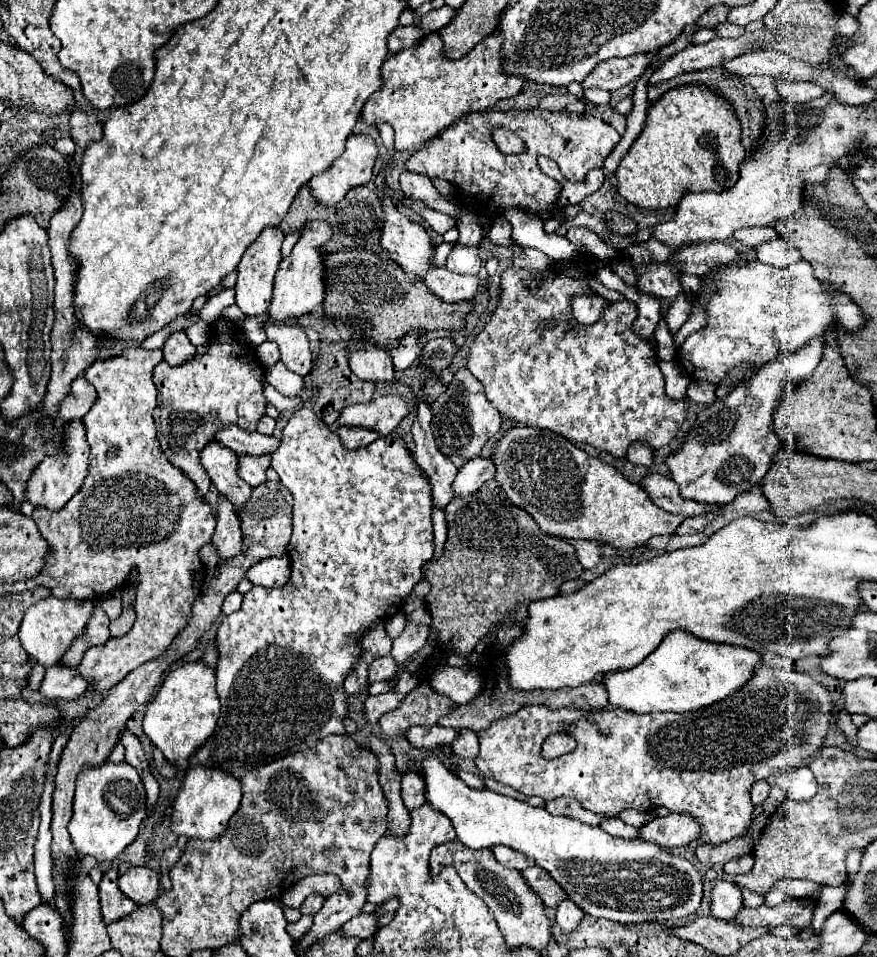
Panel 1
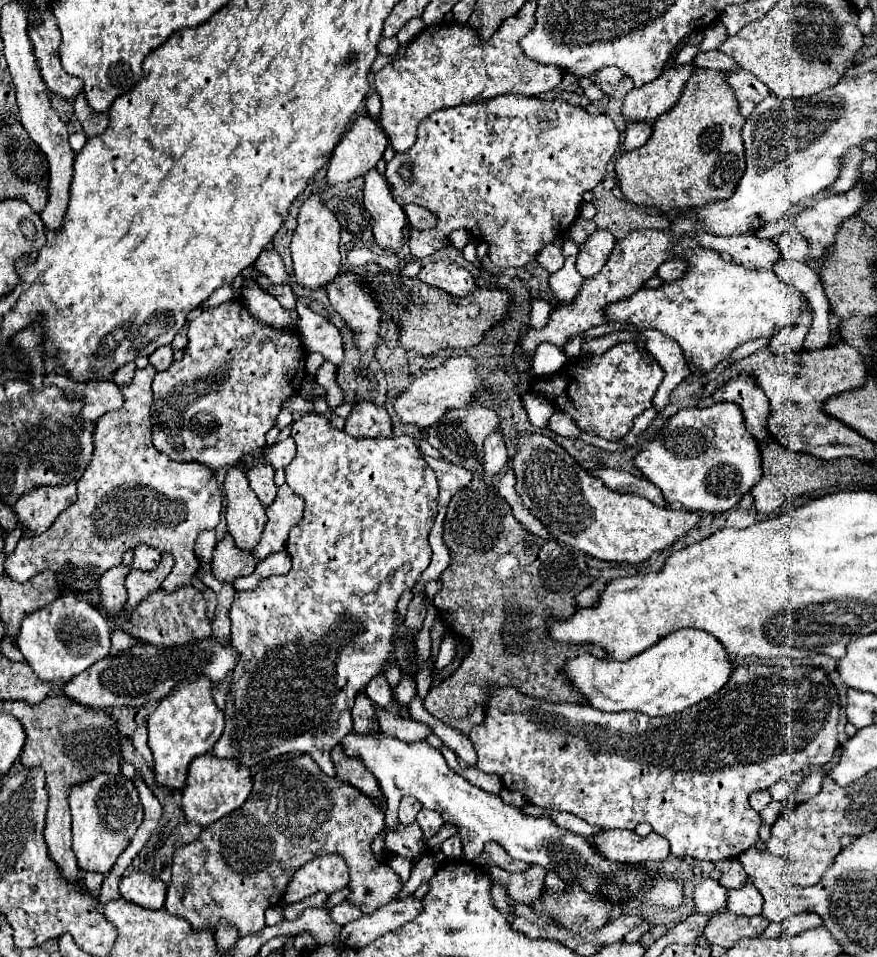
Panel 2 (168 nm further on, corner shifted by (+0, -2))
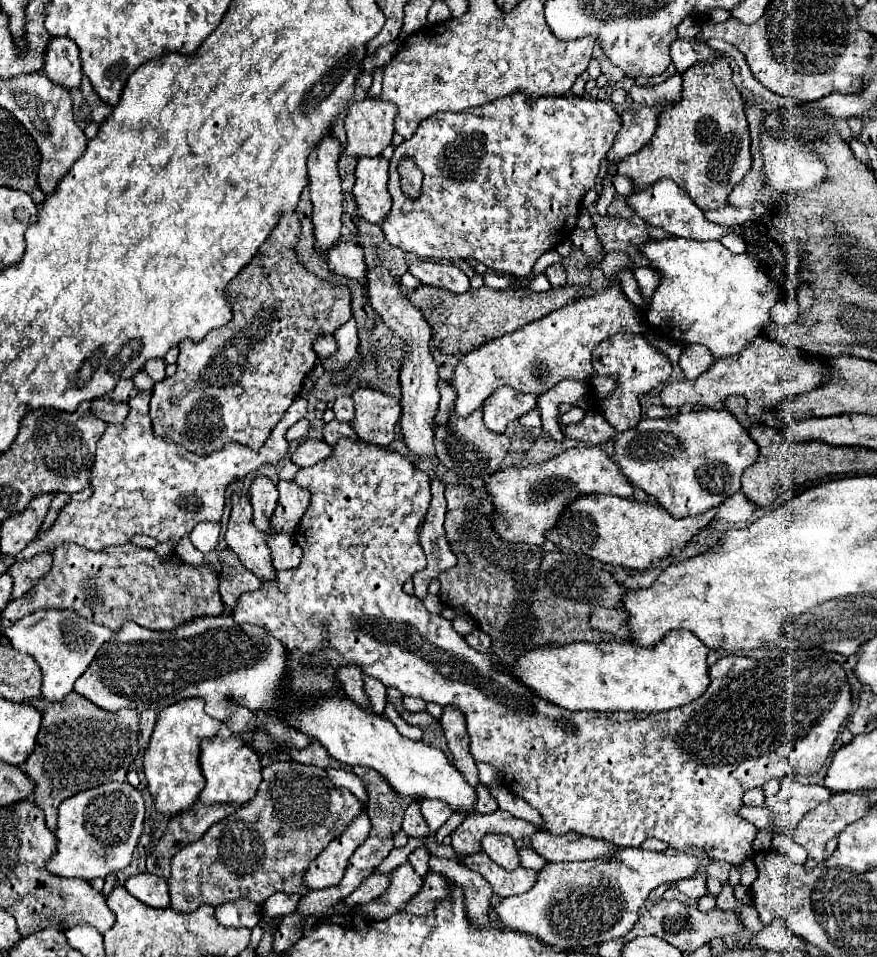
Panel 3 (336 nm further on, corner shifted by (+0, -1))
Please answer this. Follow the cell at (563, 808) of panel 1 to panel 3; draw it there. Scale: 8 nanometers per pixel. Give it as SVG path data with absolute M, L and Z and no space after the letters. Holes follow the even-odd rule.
M479 783L476 792L478 796L476 811L480 814L489 814L498 809L498 803L495 799L490 798L487 788Z

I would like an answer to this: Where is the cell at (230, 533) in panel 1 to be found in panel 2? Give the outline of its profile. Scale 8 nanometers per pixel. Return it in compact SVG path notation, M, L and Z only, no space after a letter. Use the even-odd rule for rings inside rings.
M225 535L225 539L213 549L211 571L219 581L233 583L237 577L245 577L253 573L255 565L257 565L255 557L249 551L237 549L231 535Z

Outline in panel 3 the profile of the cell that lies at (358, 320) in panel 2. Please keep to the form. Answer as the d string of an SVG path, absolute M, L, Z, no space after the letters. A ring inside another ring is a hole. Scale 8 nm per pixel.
M337 242L337 248L331 248L327 252L327 264L331 274L351 278L353 282L359 282L363 290L367 290L365 280L367 280L367 266L363 260L363 250L361 246L353 242Z

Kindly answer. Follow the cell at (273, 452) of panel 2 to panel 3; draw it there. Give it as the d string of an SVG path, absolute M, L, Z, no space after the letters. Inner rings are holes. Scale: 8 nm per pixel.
M303 438L295 452L291 452L291 462L297 464L297 466L313 466L317 464L319 460L323 460L325 456L329 456L331 448L327 442L323 440L315 440L315 438Z

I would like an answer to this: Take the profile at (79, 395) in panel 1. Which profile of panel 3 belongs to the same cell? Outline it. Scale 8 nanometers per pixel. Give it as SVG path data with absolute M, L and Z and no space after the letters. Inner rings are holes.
M107 394L107 396L91 400L91 412L93 416L97 416L99 420L107 424L121 424L129 412L129 406L127 402L115 402L111 394Z

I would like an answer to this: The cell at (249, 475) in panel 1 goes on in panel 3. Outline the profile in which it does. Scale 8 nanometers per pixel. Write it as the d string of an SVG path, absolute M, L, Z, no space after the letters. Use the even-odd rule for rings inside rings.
M257 476L249 488L249 498L251 498L251 506L253 506L253 522L259 530L263 532L271 532L269 528L269 516L273 514L275 506L277 506L277 486L271 478L267 476Z

